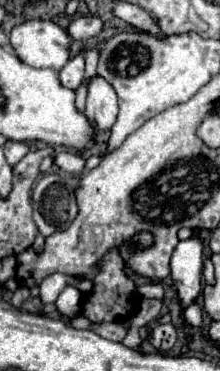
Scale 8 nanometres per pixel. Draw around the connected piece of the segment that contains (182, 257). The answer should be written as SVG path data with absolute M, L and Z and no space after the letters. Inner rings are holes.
M190 238L180 242L172 254L172 280L176 284L182 308L192 306L202 294L202 252L202 242Z

